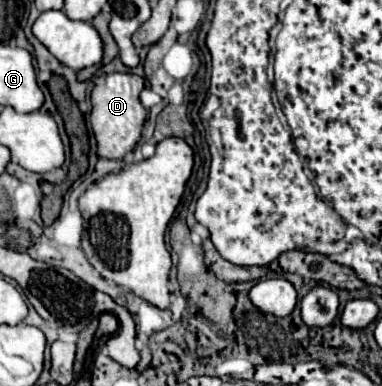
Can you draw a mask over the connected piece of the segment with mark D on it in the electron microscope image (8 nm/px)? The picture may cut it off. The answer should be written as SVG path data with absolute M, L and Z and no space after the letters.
M110 73L102 83L93 88L90 99L92 104L92 130L98 141L98 157L120 159L132 151L140 139L146 109L142 107L138 95L144 89L144 79L132 73Z

